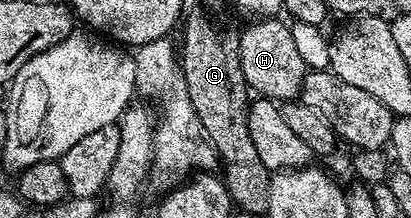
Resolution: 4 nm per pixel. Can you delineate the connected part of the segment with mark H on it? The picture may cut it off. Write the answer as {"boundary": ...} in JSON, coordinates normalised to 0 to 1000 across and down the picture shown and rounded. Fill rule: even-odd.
{"boundary":[[[672,73],[633,83],[616,96],[616,119],[584,138],[584,289],[606,417],[689,477],[730,450],[745,307],[708,165],[708,115],[681,92]]]}

